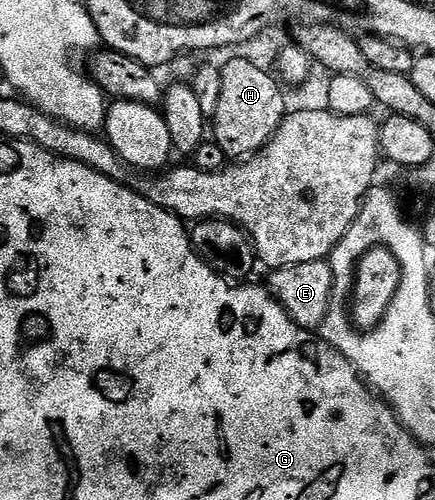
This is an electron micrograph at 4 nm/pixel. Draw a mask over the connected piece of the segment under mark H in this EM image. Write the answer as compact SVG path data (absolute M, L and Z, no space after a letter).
M235 57L227 66L222 66L221 97L213 118L213 140L228 159L246 159L264 149L287 116L289 106L279 90L280 82L272 77L261 66L243 57Z

